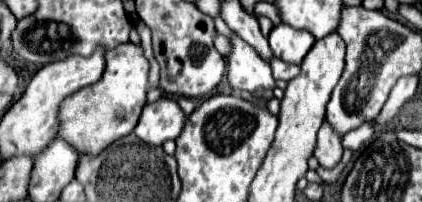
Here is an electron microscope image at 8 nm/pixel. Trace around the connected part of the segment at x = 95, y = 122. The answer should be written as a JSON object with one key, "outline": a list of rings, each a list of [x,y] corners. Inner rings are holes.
{"outline":[[[132,42],[108,50],[106,72],[102,74],[102,80],[62,100],[62,108],[58,110],[58,120],[60,120],[58,136],[62,136],[62,140],[74,146],[78,154],[88,154],[88,156],[96,156],[96,152],[102,152],[114,140],[128,136],[138,124],[140,112],[146,104],[148,68],[150,66],[142,54],[142,48],[134,46]]]}

